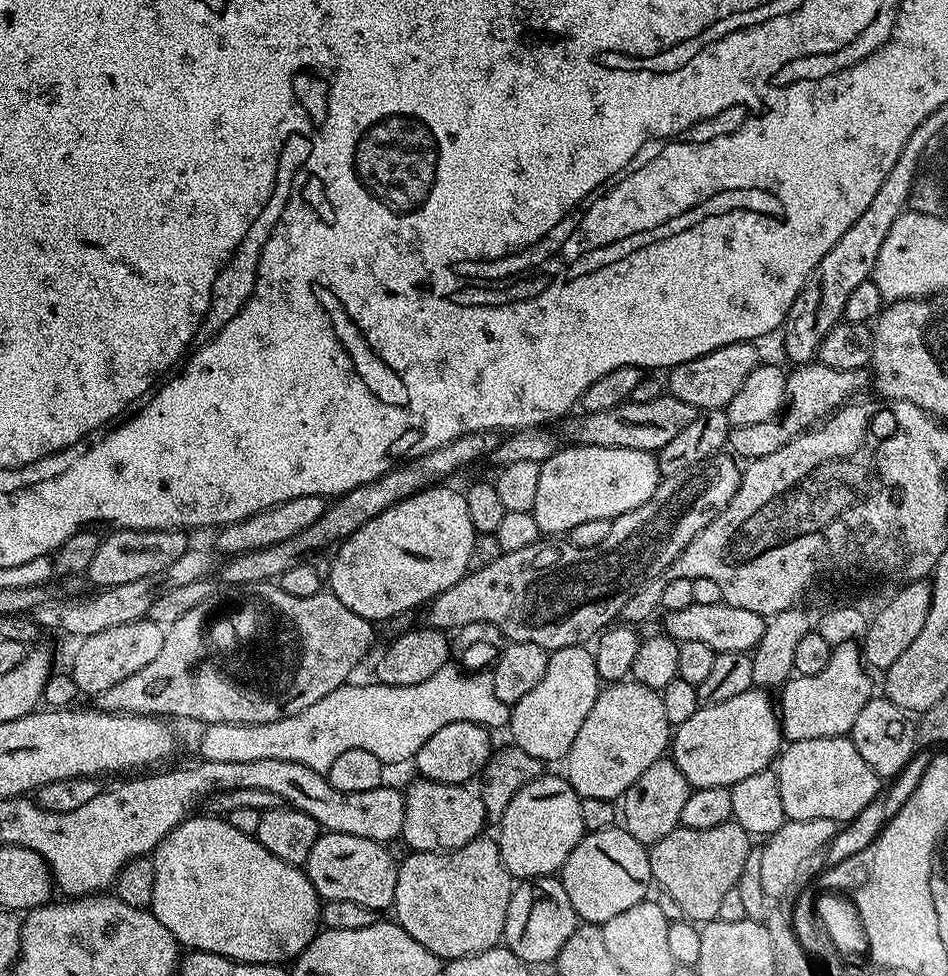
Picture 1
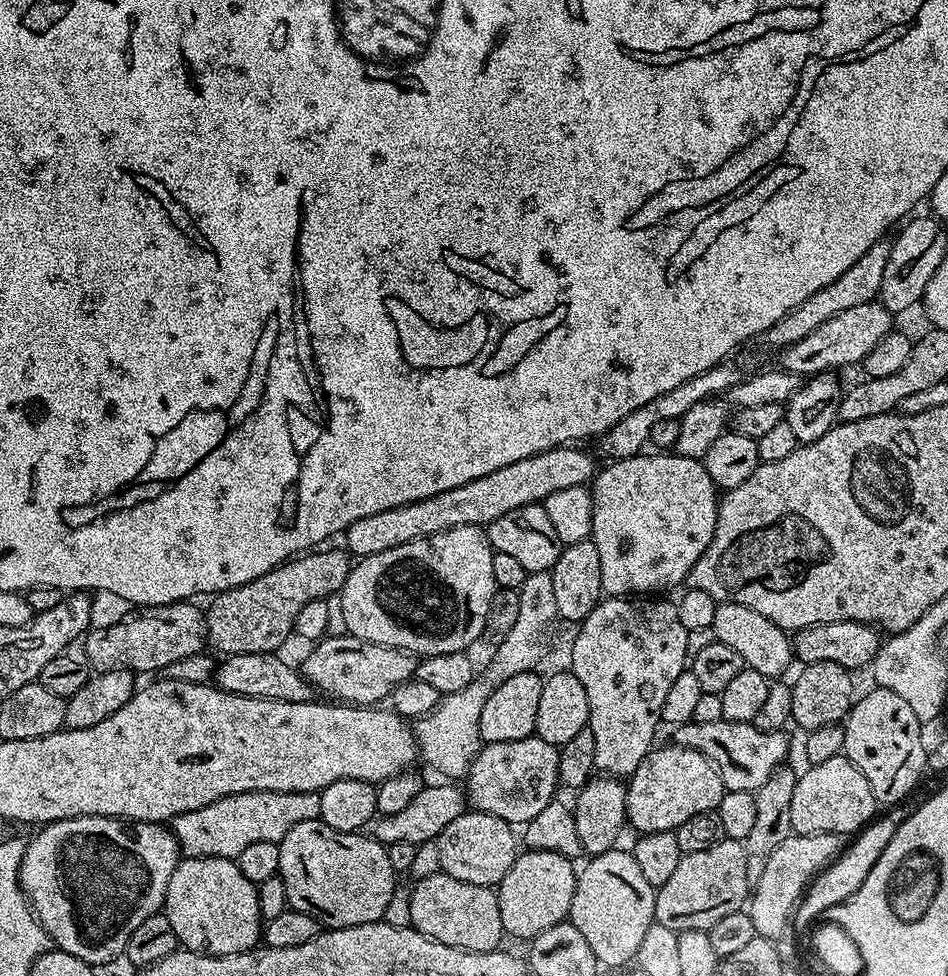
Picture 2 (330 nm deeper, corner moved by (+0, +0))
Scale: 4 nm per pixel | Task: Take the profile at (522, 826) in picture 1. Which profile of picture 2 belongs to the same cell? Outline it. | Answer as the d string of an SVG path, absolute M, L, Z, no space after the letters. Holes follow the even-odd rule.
M524 850L519 853L514 862L514 866L510 866L510 870L506 870L506 878L502 878L498 887L495 889L496 901L498 902L498 914L502 914L502 926L504 927L505 933L509 937L517 936L518 939L524 940L523 942L530 942L538 934L542 934L542 930L550 930L550 926L555 924L563 924L569 919L568 911L572 905L572 899L574 898L574 890L576 889L576 878L578 875L577 869L572 869L573 861L567 856L562 854L554 854L550 850Z

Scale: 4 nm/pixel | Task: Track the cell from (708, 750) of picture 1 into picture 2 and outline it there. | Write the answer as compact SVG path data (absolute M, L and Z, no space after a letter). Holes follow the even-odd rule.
M679 746L653 747L648 757L634 770L627 781L627 823L637 828L637 833L675 832L686 818L694 814L713 811L720 805L726 791L718 770L699 752Z

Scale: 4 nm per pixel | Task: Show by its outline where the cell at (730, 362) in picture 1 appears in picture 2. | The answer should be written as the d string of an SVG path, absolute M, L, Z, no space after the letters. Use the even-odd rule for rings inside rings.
M876 300L862 302L862 306L854 306L854 310L842 310L842 314L834 314L834 318L822 322L814 334L806 334L806 338L784 349L783 367L795 376L811 378L836 368L848 368L851 364L863 365L866 354L870 354L870 350L874 350L874 346L878 346L878 342L893 331L892 320L893 313L885 310L884 305Z

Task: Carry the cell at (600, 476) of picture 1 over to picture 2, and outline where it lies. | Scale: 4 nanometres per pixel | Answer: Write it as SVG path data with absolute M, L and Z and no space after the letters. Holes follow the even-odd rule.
M641 454L631 456L625 460L614 460L605 463L605 468L603 465L597 471L590 484L592 494L592 535L590 539L598 546L598 558L602 562L602 586L604 587L604 592L612 598L640 598L645 594L663 593L660 591L663 588L670 587L671 584L683 585L688 579L688 571L692 569L694 562L698 562L698 558L702 558L706 546L710 546L710 542L716 533L718 489L715 482L710 478L710 474L706 474L703 463L694 458L686 458L685 456L677 456L675 454L648 455Z

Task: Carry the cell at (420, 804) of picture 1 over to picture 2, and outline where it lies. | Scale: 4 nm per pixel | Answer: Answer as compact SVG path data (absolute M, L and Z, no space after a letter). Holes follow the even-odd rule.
M466 810L435 838L440 871L474 886L499 885L500 880L506 878L506 870L514 866L518 855L518 836L512 832L515 832L513 825L494 814Z

